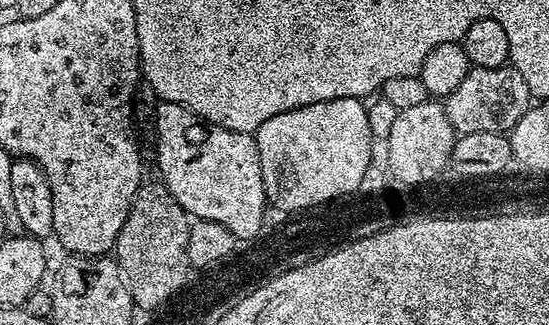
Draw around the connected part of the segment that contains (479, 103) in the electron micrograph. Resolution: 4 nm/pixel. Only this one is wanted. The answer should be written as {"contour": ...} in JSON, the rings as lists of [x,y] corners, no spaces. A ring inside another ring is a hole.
{"contour":[[[505,65],[498,69],[482,69],[469,66],[466,77],[459,83],[458,89],[443,100],[443,105],[457,136],[499,131],[511,133],[514,125],[518,125],[518,121],[522,121],[528,112],[533,99],[526,80],[516,67]]]}

